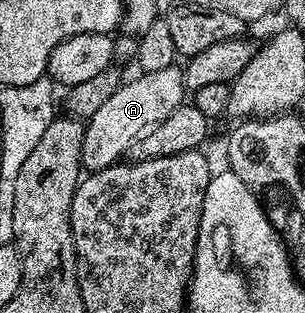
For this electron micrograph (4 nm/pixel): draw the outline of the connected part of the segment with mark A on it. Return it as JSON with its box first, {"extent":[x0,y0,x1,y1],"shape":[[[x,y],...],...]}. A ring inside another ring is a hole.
{"extent":[82,65,185,172],"shape":[[[172,65],[165,69],[156,71],[144,71],[136,74],[136,79],[120,82],[118,89],[93,113],[93,117],[86,120],[83,128],[83,162],[82,166],[88,172],[100,171],[106,167],[114,167],[130,152],[131,146],[145,133],[149,133],[157,125],[161,125],[185,101],[185,84],[183,81],[184,68],[179,65]]]}

